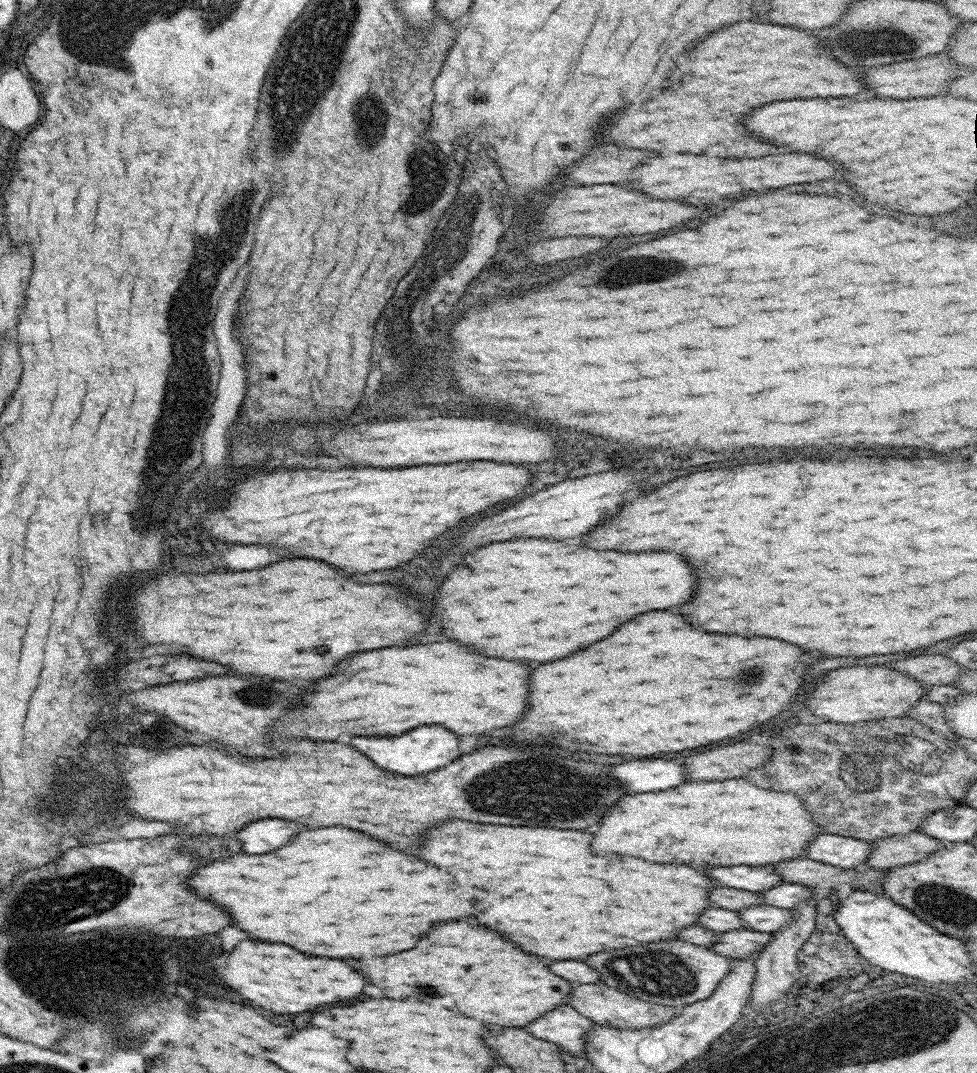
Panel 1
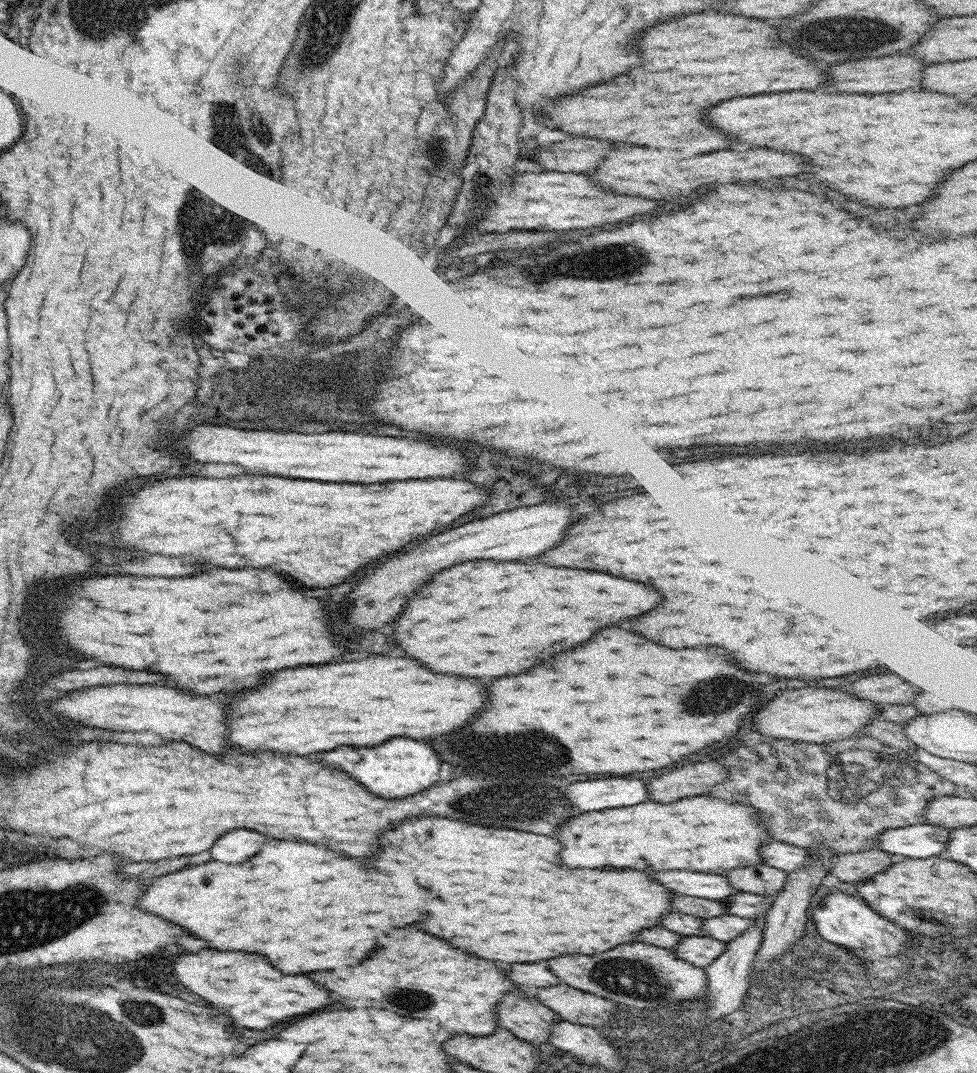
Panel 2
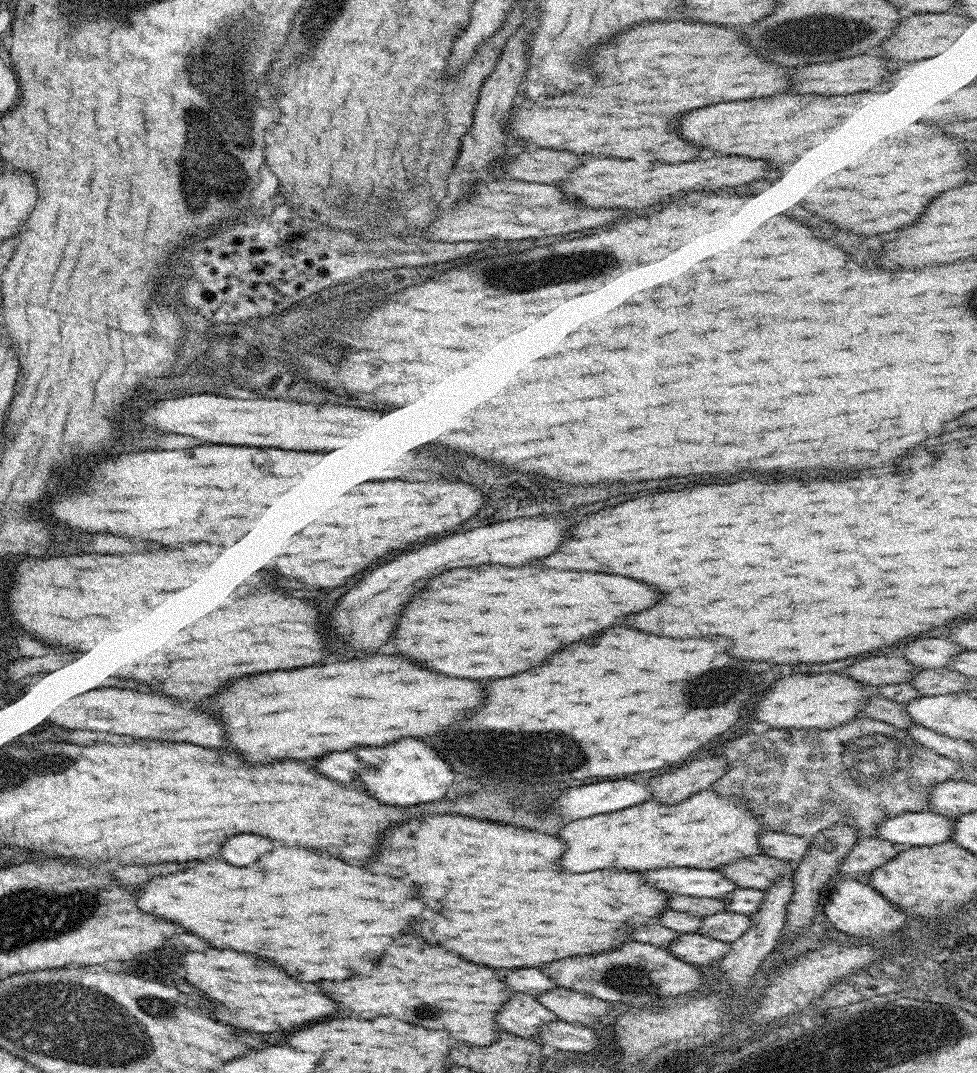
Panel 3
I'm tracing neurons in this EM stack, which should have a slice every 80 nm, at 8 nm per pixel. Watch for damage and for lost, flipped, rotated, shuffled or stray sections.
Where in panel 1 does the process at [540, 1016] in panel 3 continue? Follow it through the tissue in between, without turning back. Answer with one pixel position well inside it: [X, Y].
[564, 1027]

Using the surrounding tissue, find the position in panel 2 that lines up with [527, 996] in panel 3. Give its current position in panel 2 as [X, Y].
[513, 989]

